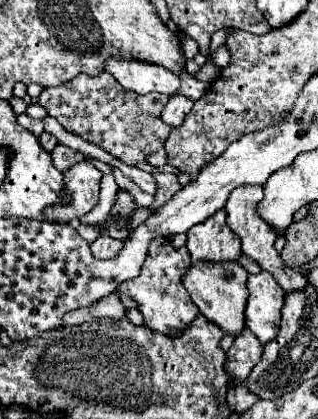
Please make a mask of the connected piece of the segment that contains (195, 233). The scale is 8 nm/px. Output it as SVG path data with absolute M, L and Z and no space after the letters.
M219 210L207 222L191 226L187 230L187 250L191 254L191 262L207 260L207 262L237 262L241 256L241 242L227 226L225 210Z

